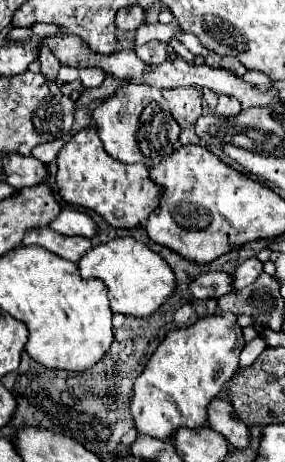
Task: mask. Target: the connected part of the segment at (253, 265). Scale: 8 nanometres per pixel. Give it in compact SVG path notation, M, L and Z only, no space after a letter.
M250 258L246 262L242 262L234 274L234 290L244 288L246 284L252 284L258 276L262 274L262 262L258 258Z

